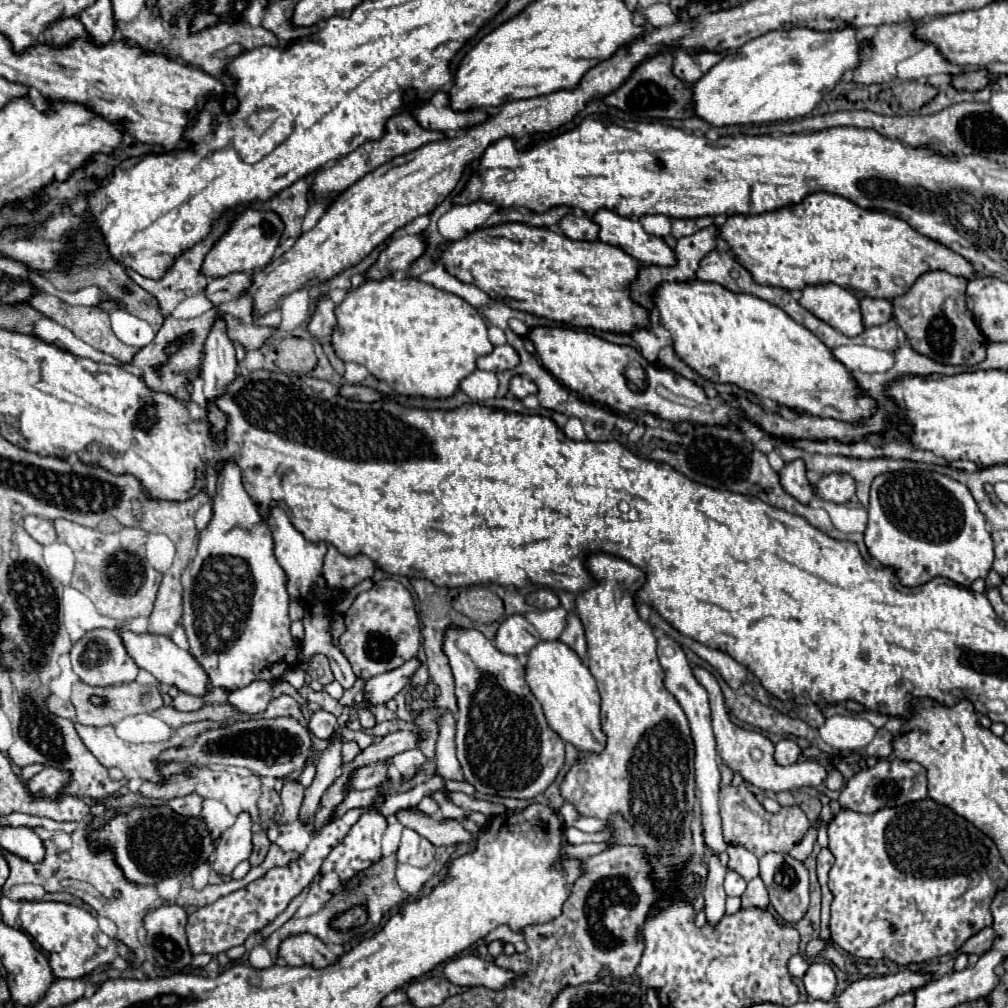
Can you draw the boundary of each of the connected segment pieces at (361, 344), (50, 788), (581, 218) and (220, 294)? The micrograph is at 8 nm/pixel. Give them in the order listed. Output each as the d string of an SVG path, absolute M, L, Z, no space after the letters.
M385 277L381 281L365 281L347 295L347 299L335 309L335 315L337 327L333 331L333 347L337 357L345 363L367 367L367 371L375 379L385 381L395 393L405 397L453 397L459 389L459 383L477 369L475 361L481 355L493 351L493 345L487 337L487 323L475 307L471 307L457 295L451 295L411 277Z
M45 767L27 785L29 785L31 793L37 793L41 797L55 797L61 793L61 789L69 781L69 777L71 777L71 773L67 769Z
M565 215L559 223L561 231L571 237L571 239L581 239L581 241L597 241L599 239L599 225L585 215Z
M231 273L227 277L217 277L205 287L205 297L213 305L221 305L227 301L235 301L241 297L241 293L251 285L249 273Z

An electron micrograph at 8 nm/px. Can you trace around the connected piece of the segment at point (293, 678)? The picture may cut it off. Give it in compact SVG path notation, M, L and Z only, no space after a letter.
M293 665L293 667L289 667L289 669L283 673L281 681L293 685L295 689L301 689L303 683L305 683L305 671L303 671L299 665Z

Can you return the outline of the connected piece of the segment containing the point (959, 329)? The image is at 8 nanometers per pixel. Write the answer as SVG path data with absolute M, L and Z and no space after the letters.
M927 271L907 293L893 299L895 321L909 337L913 349L945 365L975 365L985 359L987 339L975 325L973 313L967 309L965 287L965 277L955 277L947 271Z

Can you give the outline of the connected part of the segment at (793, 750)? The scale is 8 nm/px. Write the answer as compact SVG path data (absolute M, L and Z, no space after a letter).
M781 739L775 745L775 761L779 765L793 765L801 755L801 747L793 739Z

